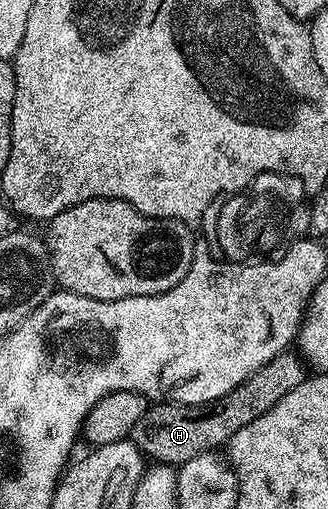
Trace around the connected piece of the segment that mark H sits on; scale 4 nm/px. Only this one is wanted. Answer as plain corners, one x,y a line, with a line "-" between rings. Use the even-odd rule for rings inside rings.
295,351
279,352
266,366
262,366
250,378
246,378
237,388
230,390
222,398
205,404
169,404
156,402
149,407
148,413
134,426
131,439
139,446
149,461
158,464
179,466
198,458
198,454
211,452
227,445
242,426
250,426
254,418
262,418
278,398
290,394
294,386
306,379
305,361

